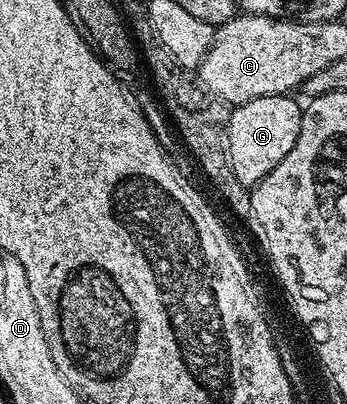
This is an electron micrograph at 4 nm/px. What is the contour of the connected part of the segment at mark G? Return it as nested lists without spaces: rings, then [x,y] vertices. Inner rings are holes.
[[[278,93],[261,99],[249,99],[249,103],[234,106],[226,118],[227,163],[237,182],[246,187],[259,184],[297,143],[301,131],[303,111],[294,96]]]

